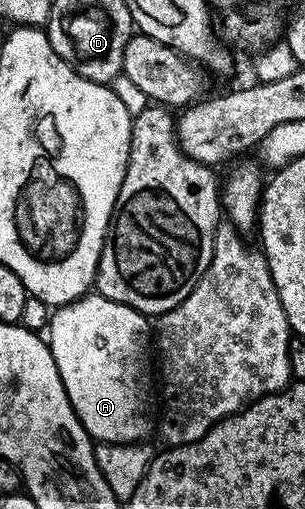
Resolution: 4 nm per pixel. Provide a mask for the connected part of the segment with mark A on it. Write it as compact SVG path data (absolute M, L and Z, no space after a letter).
M89 294L81 296L73 304L59 305L51 313L46 339L72 408L93 441L135 444L148 438L144 436L151 432L153 435L154 412L148 409L148 392L144 389L144 383L148 380L148 352L150 356L154 344L149 317L122 302L108 300L99 294Z

